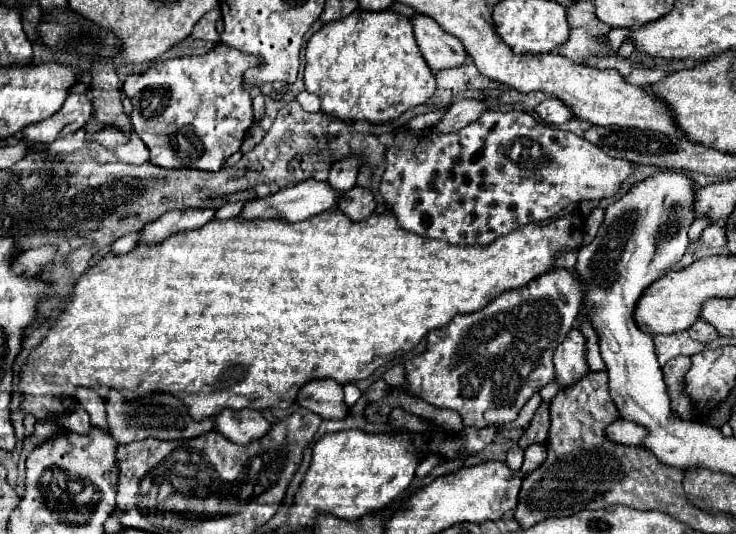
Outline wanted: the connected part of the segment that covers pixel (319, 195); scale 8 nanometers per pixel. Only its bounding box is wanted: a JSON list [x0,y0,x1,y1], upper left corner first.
[240,179,340,221]

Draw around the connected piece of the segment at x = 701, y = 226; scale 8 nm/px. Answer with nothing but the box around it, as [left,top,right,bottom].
[688,219,710,243]

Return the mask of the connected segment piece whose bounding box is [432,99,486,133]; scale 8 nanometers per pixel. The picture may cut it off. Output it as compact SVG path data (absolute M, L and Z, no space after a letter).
M476 99L456 101L446 107L444 117L432 129L436 133L454 133L454 131L466 127L468 123L472 123L474 119L478 119L478 115L482 115L482 111L486 111L486 105L482 101L476 101Z

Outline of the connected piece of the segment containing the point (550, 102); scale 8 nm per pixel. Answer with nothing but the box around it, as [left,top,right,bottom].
[534,97,572,125]

